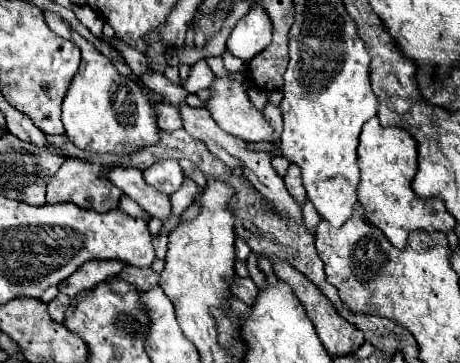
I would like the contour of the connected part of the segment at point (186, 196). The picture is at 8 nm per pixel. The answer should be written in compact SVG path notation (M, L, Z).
M184 178L180 189L171 196L171 218L162 225L162 233L169 234L169 232L181 222L183 212L193 202L194 195L198 189L197 184L192 179Z

